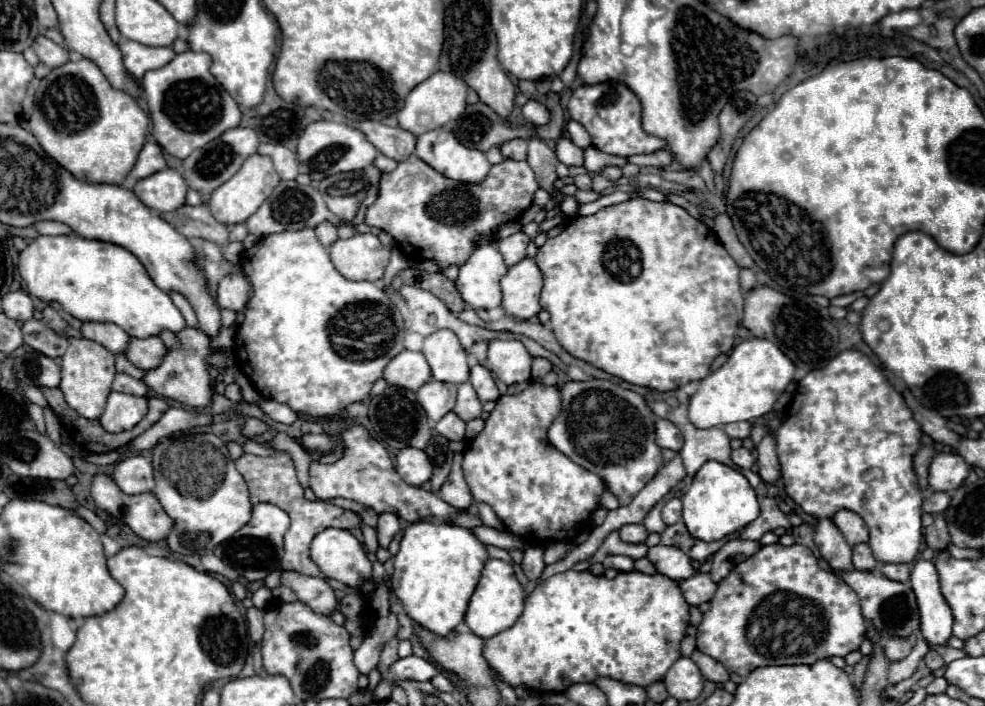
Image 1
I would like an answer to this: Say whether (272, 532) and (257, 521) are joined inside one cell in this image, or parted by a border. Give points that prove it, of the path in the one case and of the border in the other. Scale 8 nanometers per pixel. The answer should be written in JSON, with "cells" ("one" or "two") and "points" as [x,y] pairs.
{"cells":"one","points":[[267,521]]}

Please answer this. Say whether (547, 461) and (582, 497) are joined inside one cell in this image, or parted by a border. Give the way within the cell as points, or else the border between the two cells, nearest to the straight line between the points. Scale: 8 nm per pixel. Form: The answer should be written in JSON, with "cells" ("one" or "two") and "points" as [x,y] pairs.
{"cells":"one","points":[[575,474],[577,497]]}

